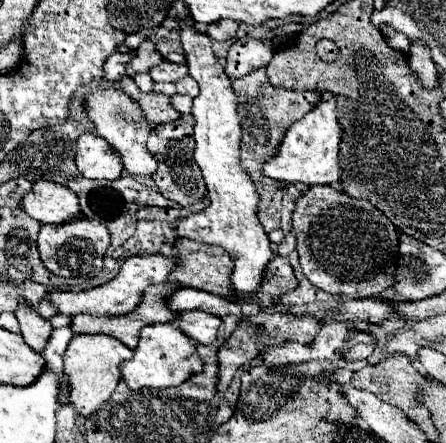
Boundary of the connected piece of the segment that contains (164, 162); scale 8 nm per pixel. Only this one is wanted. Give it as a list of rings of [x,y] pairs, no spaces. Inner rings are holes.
[[[182,118],[174,124],[180,124],[178,132],[180,134],[172,134],[172,136],[160,136],[160,130],[166,124],[160,124],[152,130],[146,146],[152,154],[156,154],[158,160],[158,170],[152,174],[152,180],[158,186],[158,192],[170,200],[174,200],[178,206],[192,206],[196,202],[200,202],[206,196],[206,184],[204,178],[200,174],[200,168],[196,166],[194,158],[192,158],[192,150],[194,150],[194,134],[192,134],[192,120]]]

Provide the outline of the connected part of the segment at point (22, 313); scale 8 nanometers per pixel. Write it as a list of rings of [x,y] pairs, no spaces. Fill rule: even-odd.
[[[20,302],[14,314],[16,314],[18,322],[20,322],[20,334],[24,336],[26,344],[32,350],[36,350],[36,352],[42,354],[44,342],[48,340],[48,334],[52,332],[50,322],[46,318],[38,316],[36,310],[28,302]]]

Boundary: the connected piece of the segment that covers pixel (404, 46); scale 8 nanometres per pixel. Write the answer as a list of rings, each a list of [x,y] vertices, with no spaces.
[[[384,26],[382,34],[384,34],[384,38],[386,38],[388,46],[392,46],[392,48],[396,48],[396,50],[404,52],[404,54],[408,54],[410,40],[408,40],[408,36],[406,36],[406,34],[402,34],[402,32],[398,32],[398,30],[390,28],[390,26]]]

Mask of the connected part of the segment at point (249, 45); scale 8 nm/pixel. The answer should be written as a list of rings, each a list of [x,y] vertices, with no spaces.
[[[242,38],[231,45],[227,57],[225,72],[232,80],[250,74],[252,70],[266,66],[274,54],[272,42],[260,42],[254,38]]]

